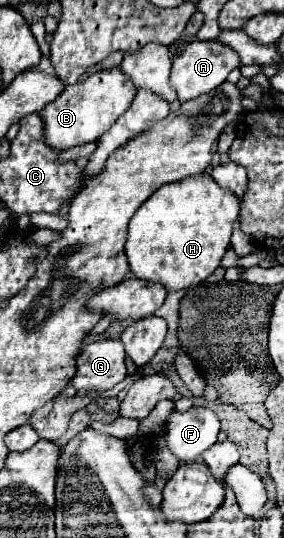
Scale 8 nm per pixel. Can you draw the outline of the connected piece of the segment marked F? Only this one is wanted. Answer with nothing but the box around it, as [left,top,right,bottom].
[168,407,220,461]

